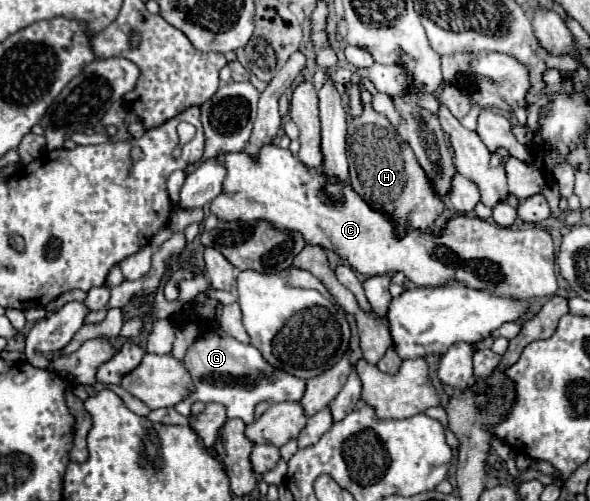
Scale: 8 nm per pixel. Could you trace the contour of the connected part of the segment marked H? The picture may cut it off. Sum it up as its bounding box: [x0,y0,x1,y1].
[346,110,444,238]

